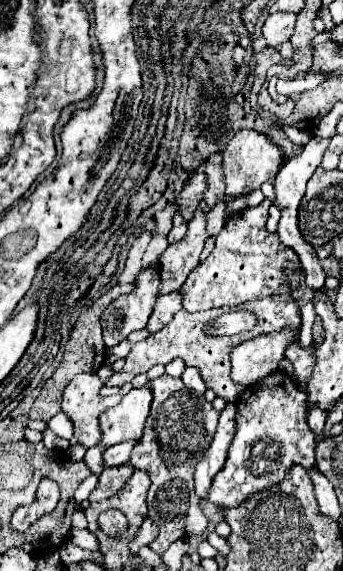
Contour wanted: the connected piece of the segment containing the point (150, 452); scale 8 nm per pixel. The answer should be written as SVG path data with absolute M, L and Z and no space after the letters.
M162 375L150 381L154 401L152 411L144 427L144 437L136 443L130 463L146 471L152 479L148 491L148 509L150 519L160 527L160 535L152 541L150 549L158 555L174 543L190 535L200 535L208 527L208 519L200 511L200 499L194 493L194 467L204 457L210 441L216 433L220 413L204 399L202 393L188 389L182 379Z

